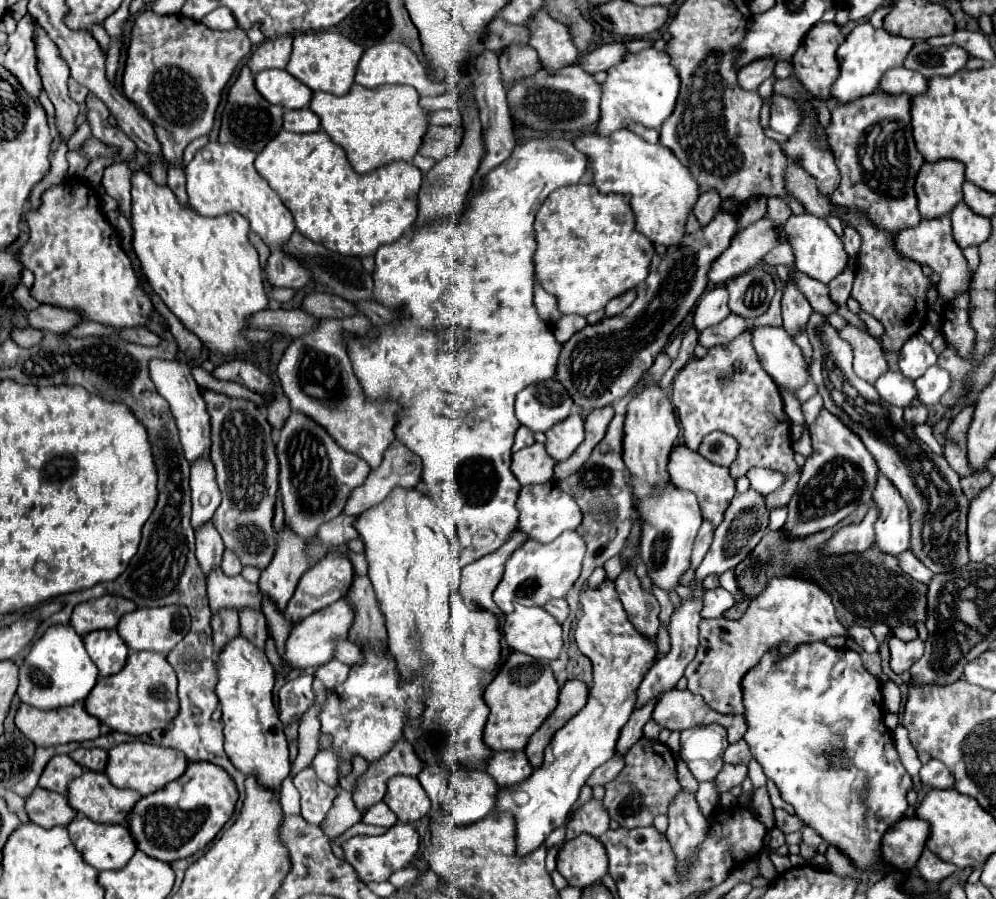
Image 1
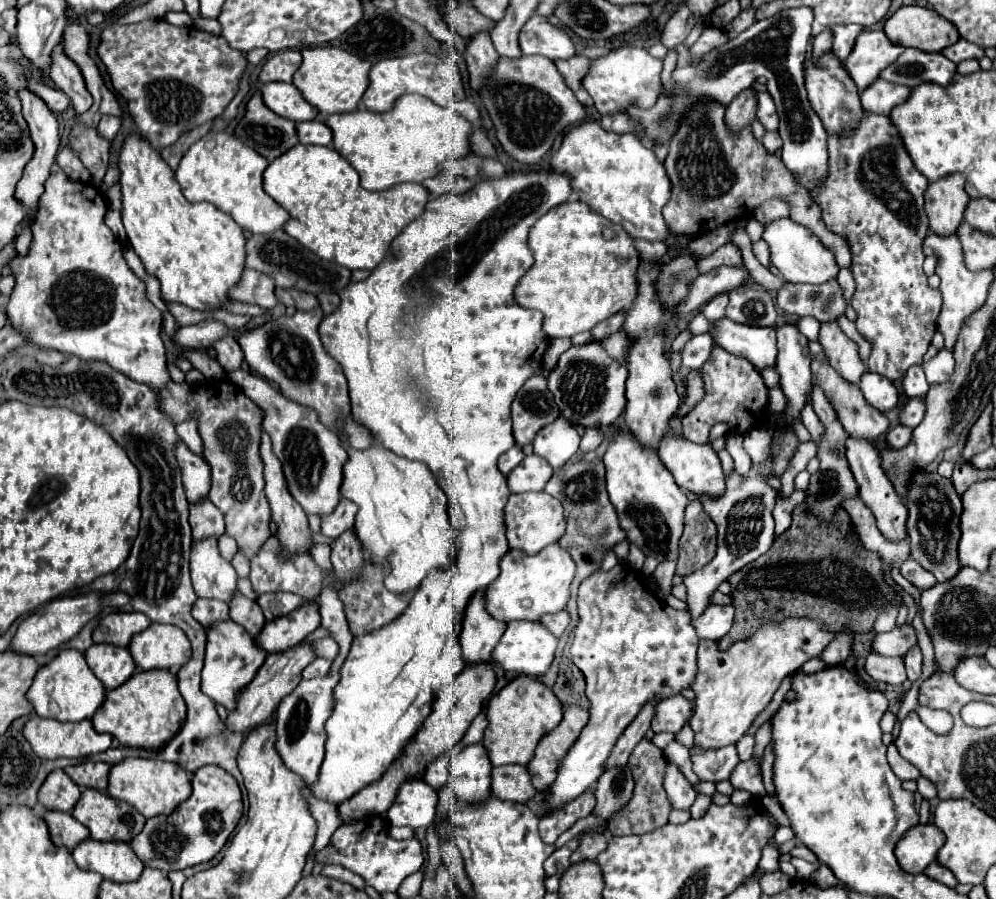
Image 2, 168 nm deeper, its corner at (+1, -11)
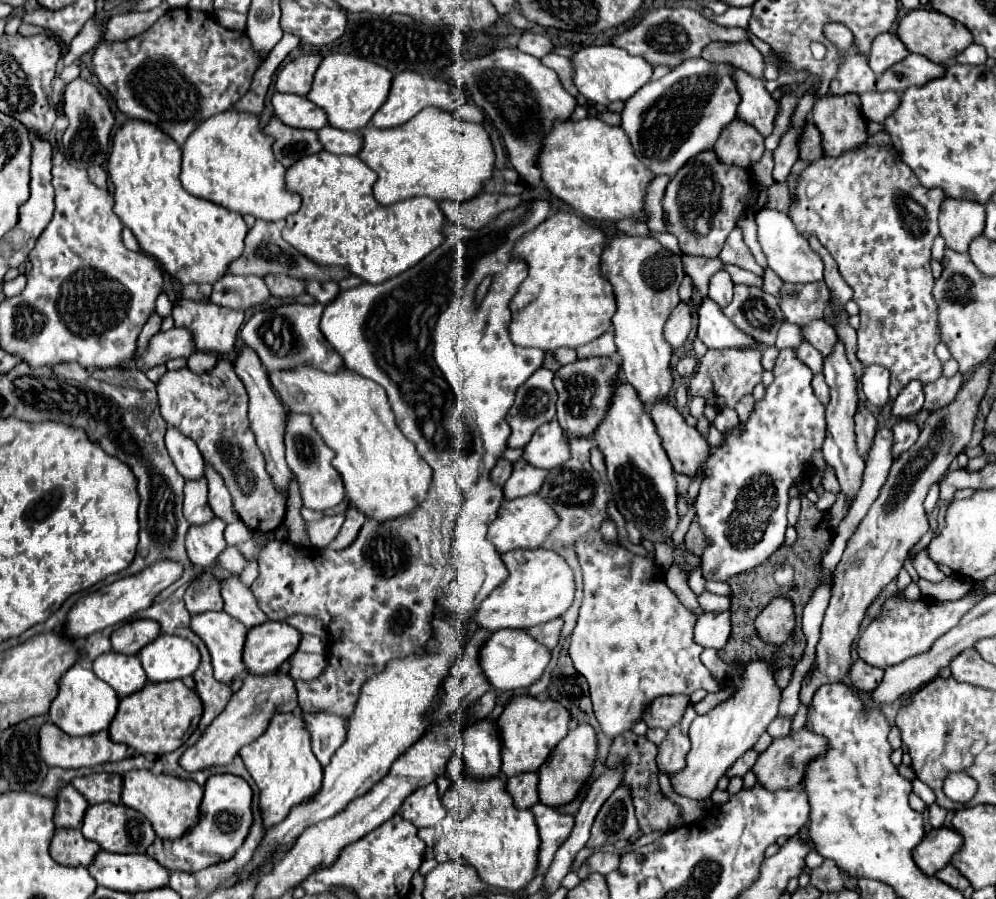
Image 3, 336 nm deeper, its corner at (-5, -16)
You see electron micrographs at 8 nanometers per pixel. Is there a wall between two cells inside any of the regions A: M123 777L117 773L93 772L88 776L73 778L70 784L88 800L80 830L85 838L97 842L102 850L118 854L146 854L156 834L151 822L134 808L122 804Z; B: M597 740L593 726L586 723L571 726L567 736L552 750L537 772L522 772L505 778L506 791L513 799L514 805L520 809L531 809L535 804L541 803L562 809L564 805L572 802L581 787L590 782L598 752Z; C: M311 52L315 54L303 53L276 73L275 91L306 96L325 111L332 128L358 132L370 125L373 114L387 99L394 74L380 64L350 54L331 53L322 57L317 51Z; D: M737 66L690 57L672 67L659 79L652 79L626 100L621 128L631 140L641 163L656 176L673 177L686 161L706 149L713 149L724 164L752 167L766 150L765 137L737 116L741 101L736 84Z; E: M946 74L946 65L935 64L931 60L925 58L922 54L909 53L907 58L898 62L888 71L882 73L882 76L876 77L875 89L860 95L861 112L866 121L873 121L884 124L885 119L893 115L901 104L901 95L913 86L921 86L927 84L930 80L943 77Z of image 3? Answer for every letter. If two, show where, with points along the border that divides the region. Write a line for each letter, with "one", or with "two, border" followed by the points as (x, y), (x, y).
A: two, border (121, 803), (101, 801), (90, 805)
B: two, border (537, 772), (537, 792), (540, 802)
C: two, border (322, 57), (313, 74), (310, 88), (306, 95)
D: two, border (735, 116), (720, 132), (712, 146), (713, 148)
E: two, border (875, 89), (880, 91), (892, 89), (900, 95)

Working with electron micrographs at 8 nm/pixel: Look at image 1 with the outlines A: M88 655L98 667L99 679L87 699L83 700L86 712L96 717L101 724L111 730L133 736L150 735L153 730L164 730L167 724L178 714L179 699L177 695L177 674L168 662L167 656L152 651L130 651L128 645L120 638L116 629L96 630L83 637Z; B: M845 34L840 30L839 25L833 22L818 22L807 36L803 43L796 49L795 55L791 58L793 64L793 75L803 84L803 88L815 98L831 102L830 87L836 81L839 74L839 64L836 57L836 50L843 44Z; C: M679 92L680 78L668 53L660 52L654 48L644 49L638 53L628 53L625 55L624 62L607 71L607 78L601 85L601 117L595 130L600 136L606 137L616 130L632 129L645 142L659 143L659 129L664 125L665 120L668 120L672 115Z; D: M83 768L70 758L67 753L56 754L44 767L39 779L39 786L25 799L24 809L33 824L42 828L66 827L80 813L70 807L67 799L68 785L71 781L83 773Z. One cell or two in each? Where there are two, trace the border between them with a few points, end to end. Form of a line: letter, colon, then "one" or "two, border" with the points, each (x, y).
A: two, border (130, 651), (126, 657), (126, 663), (121, 669), (115, 674), (99, 677)
B: one
C: two, border (629, 128), (634, 122), (658, 130)
D: two, border (39, 784), (41, 787), (66, 796)

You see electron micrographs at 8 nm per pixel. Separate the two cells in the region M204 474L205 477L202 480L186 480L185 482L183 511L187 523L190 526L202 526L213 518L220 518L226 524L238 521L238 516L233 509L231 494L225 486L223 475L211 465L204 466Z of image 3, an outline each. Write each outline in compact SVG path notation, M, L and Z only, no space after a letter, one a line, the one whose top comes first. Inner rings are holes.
M211 465L204 466L204 479L208 485L208 502L216 518L220 518L226 524L238 521L234 512L231 494L225 486L223 475L217 472Z
M186 480L183 511L190 526L202 526L216 518L208 502L207 480Z

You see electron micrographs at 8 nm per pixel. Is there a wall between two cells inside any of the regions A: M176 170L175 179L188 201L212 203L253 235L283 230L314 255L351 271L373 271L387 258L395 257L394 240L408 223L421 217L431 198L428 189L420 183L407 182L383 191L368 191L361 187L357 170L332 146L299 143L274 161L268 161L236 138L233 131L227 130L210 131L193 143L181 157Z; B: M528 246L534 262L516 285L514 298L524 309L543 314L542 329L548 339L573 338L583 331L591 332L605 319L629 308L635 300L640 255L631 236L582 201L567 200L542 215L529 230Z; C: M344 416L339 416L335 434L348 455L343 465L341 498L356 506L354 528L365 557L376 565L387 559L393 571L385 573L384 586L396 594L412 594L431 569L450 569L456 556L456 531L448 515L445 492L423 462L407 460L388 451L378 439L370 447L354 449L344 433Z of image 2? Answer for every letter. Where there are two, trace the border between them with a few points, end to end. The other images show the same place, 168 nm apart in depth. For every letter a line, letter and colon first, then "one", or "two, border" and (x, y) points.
A: two, border (270, 161), (263, 171), (263, 189), (287, 211), (289, 219), (282, 226), (283, 229)
B: one
C: one

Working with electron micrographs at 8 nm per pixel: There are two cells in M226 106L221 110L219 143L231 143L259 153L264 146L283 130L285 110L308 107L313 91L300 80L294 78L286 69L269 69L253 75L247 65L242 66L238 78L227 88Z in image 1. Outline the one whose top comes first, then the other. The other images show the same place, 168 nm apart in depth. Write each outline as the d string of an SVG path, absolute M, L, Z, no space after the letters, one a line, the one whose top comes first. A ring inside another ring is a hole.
M247 65L242 66L238 78L228 85L227 91L226 106L221 110L219 143L231 143L240 148L252 150L254 153L261 152L264 146L283 130L285 108L264 100L255 88L255 75Z
M269 69L255 74L255 88L271 104L285 110L308 107L313 91L286 69Z

